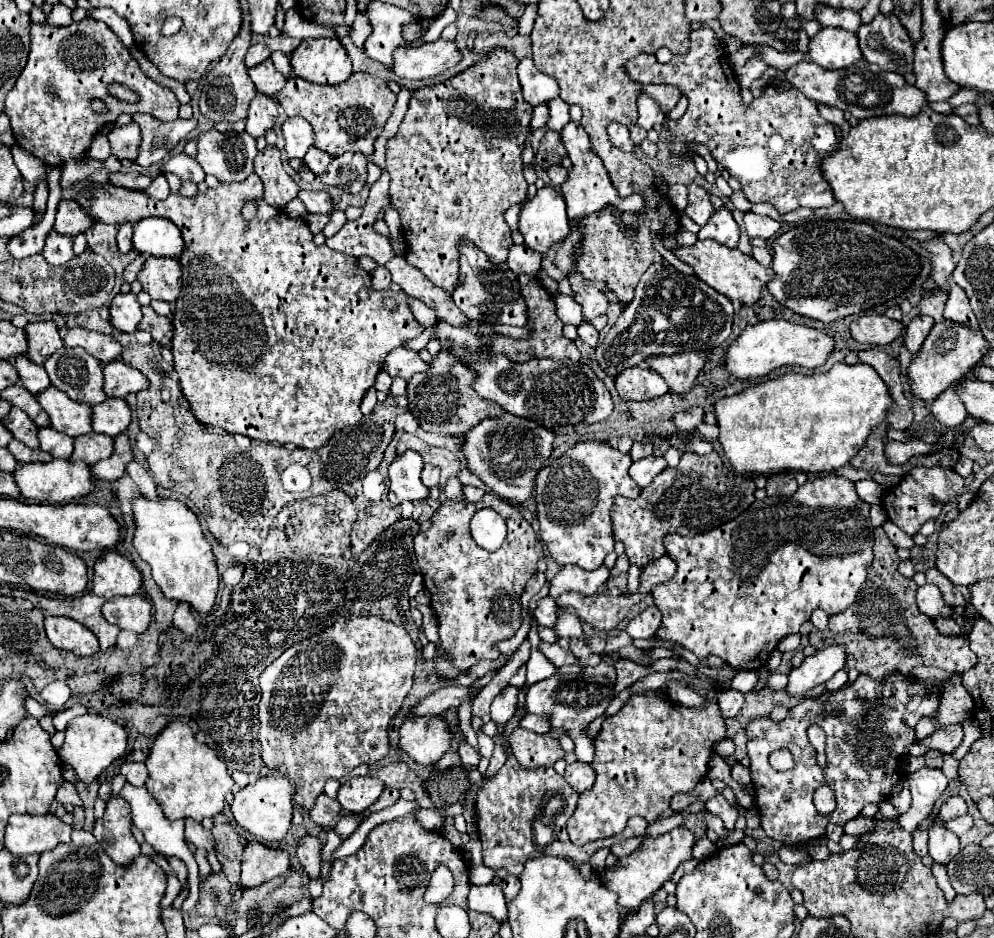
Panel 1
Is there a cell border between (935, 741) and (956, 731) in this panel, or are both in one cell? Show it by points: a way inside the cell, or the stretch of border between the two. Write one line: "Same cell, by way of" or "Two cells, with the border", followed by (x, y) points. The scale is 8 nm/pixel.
Same cell, by way of (946, 739)

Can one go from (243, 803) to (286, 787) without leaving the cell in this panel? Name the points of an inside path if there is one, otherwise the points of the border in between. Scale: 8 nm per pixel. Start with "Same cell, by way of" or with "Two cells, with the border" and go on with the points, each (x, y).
Same cell, by way of (255, 796)

